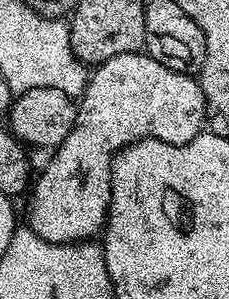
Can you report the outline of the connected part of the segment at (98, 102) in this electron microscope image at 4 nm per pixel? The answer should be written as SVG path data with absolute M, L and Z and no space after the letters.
M143 51L117 55L113 59L104 61L102 65L98 66L98 68L90 74L87 87L78 98L73 127L65 135L63 142L54 146L52 153L55 154L48 159L47 166L45 166L40 173L38 170L37 176L30 186L29 198L31 197L31 202L27 205L27 213L31 216L29 227L41 239L45 239L49 243L57 243L58 245L74 245L80 241L89 241L98 238L107 224L107 210L111 207L111 165L115 162L115 155L121 152L126 145L132 145L135 141L143 141L146 137L152 137L163 143L184 145L192 141L199 133L204 132L206 119L207 104L205 103L205 95L203 94L202 87L199 86L198 80L196 80L194 76L167 69L161 63L157 63L153 60L152 57L148 57L146 52Z

